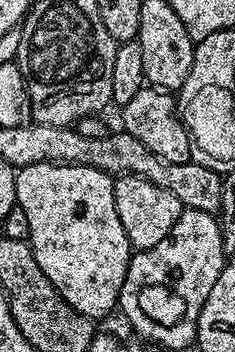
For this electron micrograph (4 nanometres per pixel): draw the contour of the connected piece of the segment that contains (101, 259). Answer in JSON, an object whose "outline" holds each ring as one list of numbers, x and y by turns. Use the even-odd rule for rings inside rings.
{"outline":[[51,162,27,164,26,167,19,169,16,174,16,203,22,206,22,210,26,210,26,218,30,218,30,234,27,241,32,246,34,258,38,262,38,266,42,266,42,274,46,274,46,278,50,278,50,282,58,290,58,294,62,294,64,301,70,306,74,306,74,310,78,310,78,314,88,317,93,322,99,321,99,316,106,315,111,308,115,309,120,303,122,282,126,278,128,261,132,259,134,249,128,243,126,230,122,230,122,218,118,218,118,206,114,202,113,177,97,168,78,166,77,164,53,164]]}

